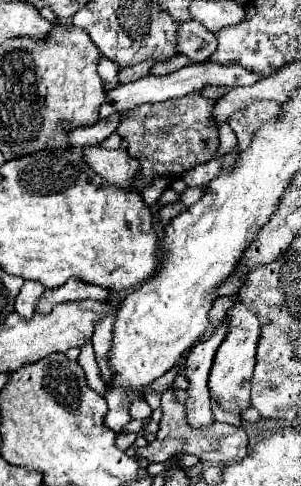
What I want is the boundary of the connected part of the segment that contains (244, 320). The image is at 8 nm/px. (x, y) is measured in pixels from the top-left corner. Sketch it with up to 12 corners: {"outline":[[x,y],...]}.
{"outline":[[243,301],[227,311],[227,337],[211,375],[223,409],[249,407],[261,335]]}

